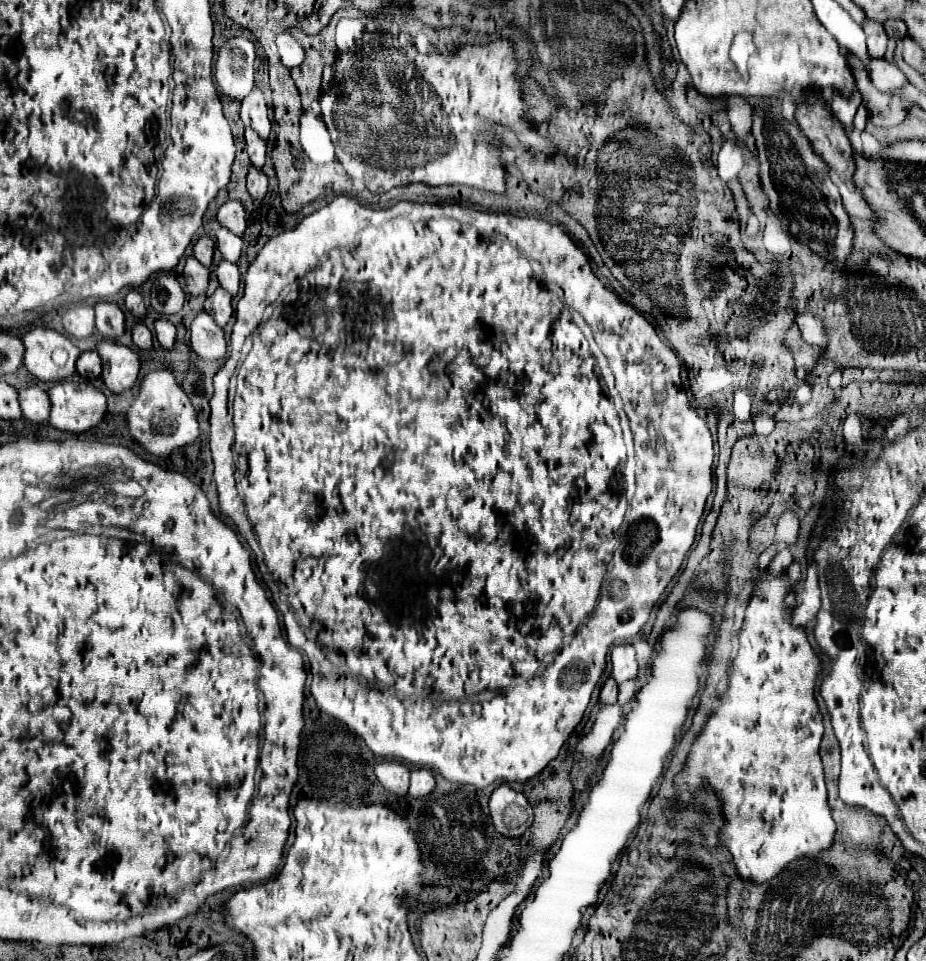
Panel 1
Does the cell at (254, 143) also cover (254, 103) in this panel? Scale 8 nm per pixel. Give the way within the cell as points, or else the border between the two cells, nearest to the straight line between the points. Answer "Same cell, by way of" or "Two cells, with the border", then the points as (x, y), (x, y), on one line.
Two cells, with the border (246, 127), (251, 127), (252, 129), (254, 129), (254, 131), (256, 131), (256, 133), (260, 134), (260, 137), (262, 137), (262, 139), (267, 140)

